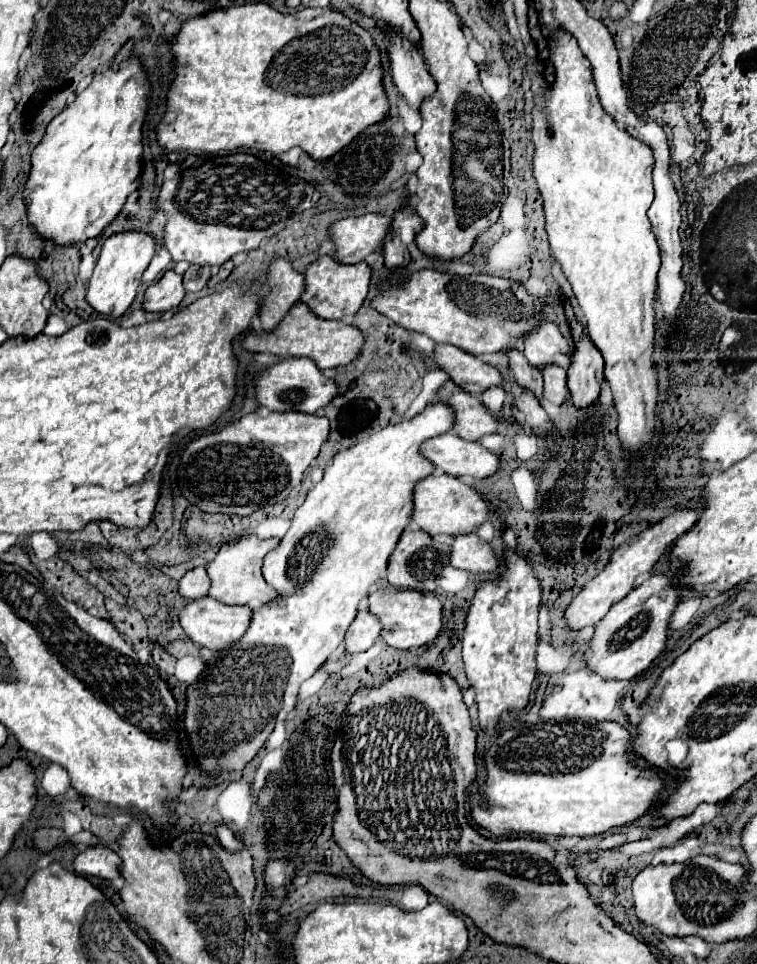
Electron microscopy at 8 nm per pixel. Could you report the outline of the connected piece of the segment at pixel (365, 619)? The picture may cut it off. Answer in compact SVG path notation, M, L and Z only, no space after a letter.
M360 610L346 632L346 650L352 654L368 650L380 638L380 630L378 618L368 610Z

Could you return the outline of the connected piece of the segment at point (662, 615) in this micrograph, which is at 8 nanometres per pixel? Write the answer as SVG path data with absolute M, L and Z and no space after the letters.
M664 572L652 574L638 588L634 588L626 598L616 602L610 608L610 612L600 620L600 624L596 626L594 638L590 640L590 648L594 652L588 658L588 668L594 670L596 674L600 674L602 678L614 678L614 680L630 680L630 678L638 676L664 650L664 646L668 642L668 632L670 632L670 618L672 618L678 602L680 602L680 592L678 592L676 582L672 582L672 576L664 574Z

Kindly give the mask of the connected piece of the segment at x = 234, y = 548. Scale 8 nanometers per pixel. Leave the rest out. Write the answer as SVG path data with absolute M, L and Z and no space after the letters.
M242 536L236 542L224 544L216 558L210 562L208 576L210 576L210 596L220 600L222 604L242 604L242 606L262 606L270 600L278 598L278 592L270 588L270 584L262 576L262 560L268 552L278 548L280 538L258 538L258 536Z

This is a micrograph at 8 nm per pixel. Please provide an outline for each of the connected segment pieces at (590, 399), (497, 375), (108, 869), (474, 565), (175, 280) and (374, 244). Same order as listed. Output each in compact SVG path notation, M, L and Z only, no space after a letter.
M566 304L566 316L576 342L576 352L568 368L568 388L572 394L574 406L580 410L586 410L600 396L600 388L604 380L604 360L598 348L582 336L582 324L576 320L570 304Z
M438 344L434 350L434 360L444 368L450 378L470 394L482 394L488 388L502 386L504 376L498 368L486 364L470 352L462 352L450 344Z
M90 846L74 860L74 870L80 876L98 876L102 880L120 878L120 856L108 846Z
M464 534L456 536L450 552L450 564L454 568L462 568L474 574L494 572L498 570L500 562L488 542L484 542L478 534Z
M168 270L156 284L146 288L142 308L146 312L168 312L178 308L184 294L186 292L182 288L182 276L174 270Z
M366 214L358 218L338 220L330 226L336 244L336 260L342 264L358 264L368 254L384 248L390 234L390 216Z

